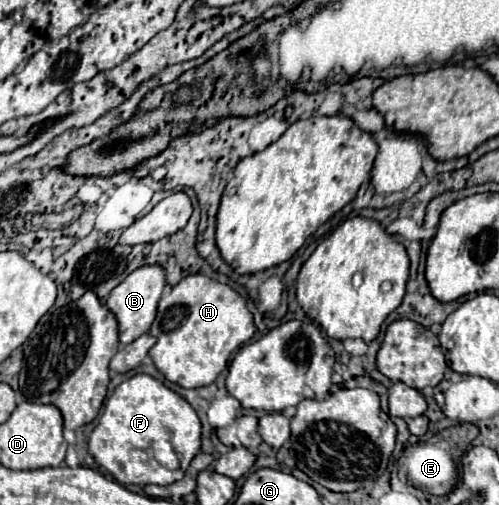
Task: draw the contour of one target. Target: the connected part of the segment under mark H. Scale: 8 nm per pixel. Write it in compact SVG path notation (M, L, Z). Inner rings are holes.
M188 275L160 299L158 317L150 329L158 341L150 349L150 357L168 381L184 389L198 389L216 381L226 369L230 353L250 341L254 331L254 319L244 297L206 275Z

